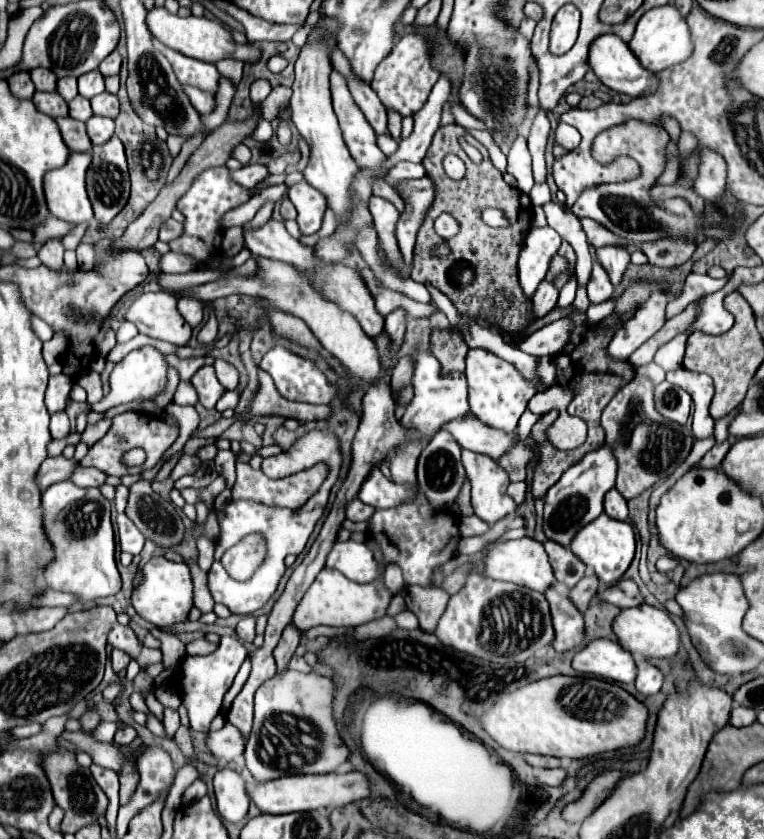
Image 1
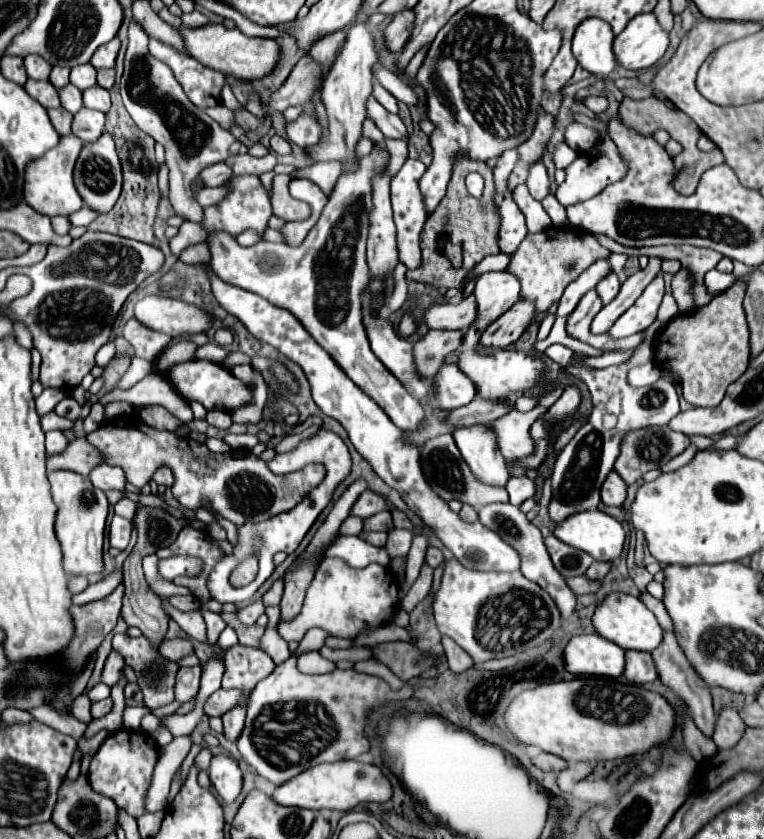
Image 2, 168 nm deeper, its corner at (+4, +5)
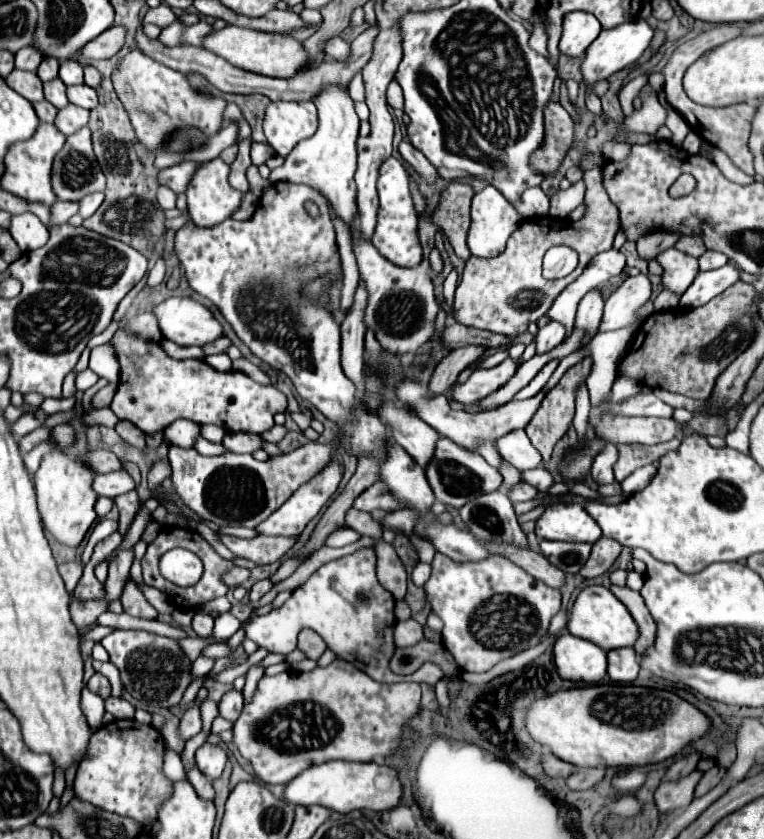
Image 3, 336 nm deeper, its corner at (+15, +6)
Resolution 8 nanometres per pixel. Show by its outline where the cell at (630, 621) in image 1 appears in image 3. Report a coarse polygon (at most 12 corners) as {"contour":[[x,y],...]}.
{"contour":[[589,585],[567,629],[605,651],[633,647],[631,613],[607,587]]}

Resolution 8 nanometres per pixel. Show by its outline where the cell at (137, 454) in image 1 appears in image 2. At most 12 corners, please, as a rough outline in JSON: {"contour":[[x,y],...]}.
{"contour":[[98,464],[88,480],[100,490],[124,490],[120,466]]}

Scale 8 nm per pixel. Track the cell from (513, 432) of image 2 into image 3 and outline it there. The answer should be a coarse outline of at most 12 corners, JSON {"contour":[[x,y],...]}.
{"contour":[[523,429],[497,441],[499,453],[519,471],[543,463]]}

